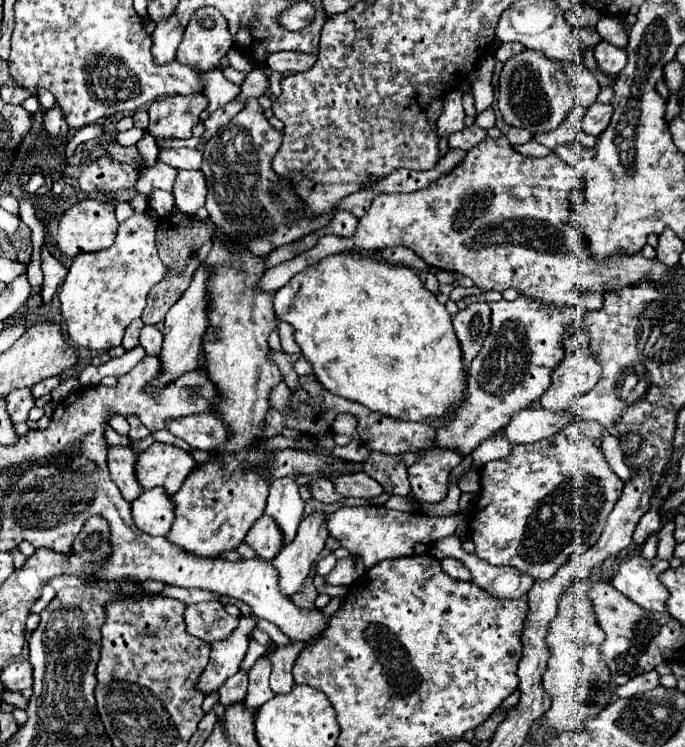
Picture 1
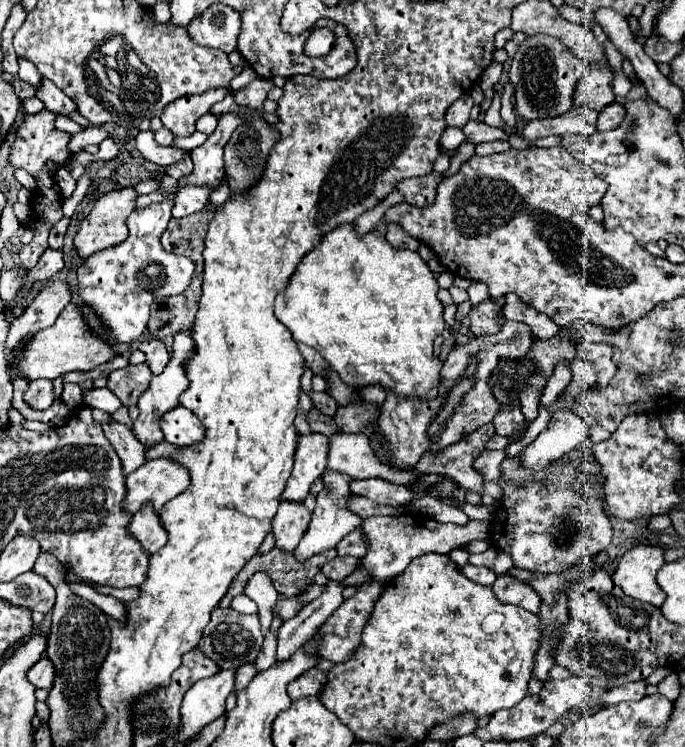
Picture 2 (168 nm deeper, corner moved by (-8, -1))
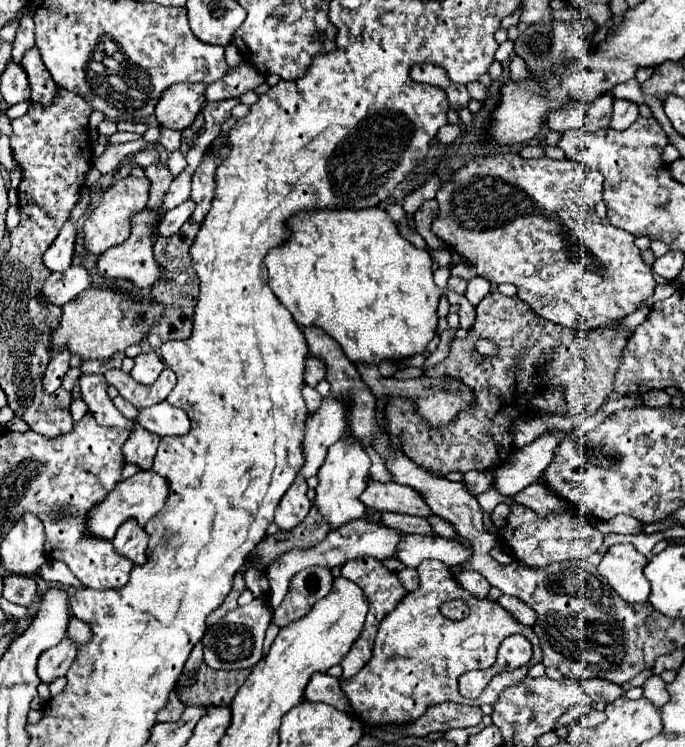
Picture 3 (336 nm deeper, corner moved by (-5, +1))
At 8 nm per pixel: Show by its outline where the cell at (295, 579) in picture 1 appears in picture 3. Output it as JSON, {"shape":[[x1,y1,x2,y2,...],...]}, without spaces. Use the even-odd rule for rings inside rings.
{"shape":[[339,440,329,448,329,454,317,474,319,484,315,488,317,496,315,496,313,504,319,510,319,514,327,520,331,530,337,530,343,524,357,520,365,514,365,506,361,504,359,494,365,490,365,484,369,478,369,466,371,466,371,462,369,462,369,456,363,452,361,442,345,444,343,440]]}

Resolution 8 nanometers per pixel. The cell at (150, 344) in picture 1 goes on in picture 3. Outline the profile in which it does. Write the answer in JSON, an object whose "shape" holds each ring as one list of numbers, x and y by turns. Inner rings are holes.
{"shape":[[147,350,135,358,135,366,131,370,131,376,141,384,153,384,163,368,165,368,163,358,155,350]]}

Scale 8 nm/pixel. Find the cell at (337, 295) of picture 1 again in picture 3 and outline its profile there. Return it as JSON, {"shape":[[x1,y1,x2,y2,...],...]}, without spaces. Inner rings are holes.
{"shape":[[365,208,365,210,313,210,313,212,303,212,299,216,293,216,289,220,289,228,291,228,291,238,279,246,273,248,267,256,265,256,265,266,269,270,269,286,273,290,273,294,279,298,279,302,291,312,293,320,303,326,315,326,321,328,327,336,331,336,341,350,345,352,345,356,351,362,361,362,361,364,381,364,385,360,393,362,393,364,401,364,403,360,409,360,417,354,421,354,427,344,433,340,435,330,437,330,437,306,439,306,439,296,443,294,443,290,433,282,433,260,429,258,427,250,419,250,415,248,409,240,405,240,399,234,399,228,389,220,387,212,381,208]]}

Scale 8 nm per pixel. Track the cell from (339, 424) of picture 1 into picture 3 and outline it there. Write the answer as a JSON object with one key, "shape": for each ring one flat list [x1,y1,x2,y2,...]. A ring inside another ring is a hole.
{"shape":[[307,358,307,368,305,368,305,382,309,386,317,386,325,378,325,362,321,358]]}

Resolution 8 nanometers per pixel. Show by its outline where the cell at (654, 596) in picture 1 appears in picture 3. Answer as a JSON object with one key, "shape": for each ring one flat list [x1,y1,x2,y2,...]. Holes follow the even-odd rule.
{"shape":[[615,544,607,550,597,572,613,586,613,590,631,604,647,602,651,584,643,576,647,558,635,550,633,544]]}

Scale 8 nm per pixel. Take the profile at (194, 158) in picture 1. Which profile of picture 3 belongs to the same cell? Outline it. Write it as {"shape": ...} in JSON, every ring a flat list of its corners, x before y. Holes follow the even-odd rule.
{"shape":[[145,148,145,150,141,150,141,152,135,156,135,162,137,162,141,168,145,168,145,166,149,166,149,164,157,164,157,162,159,162,159,152,157,152,155,148]]}

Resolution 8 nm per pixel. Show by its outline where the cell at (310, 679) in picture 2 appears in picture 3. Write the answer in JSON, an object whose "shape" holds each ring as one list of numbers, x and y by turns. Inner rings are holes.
{"shape":[[315,672,311,676,309,684,305,686,305,700,309,700,309,702,325,702,325,704,335,706,337,710,351,712,349,702,347,702,345,694,339,688,339,680,329,676,329,674]]}

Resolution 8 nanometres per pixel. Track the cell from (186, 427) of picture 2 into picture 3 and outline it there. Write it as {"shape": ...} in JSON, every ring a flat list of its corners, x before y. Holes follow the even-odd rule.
{"shape":[[159,402,139,410,137,422,159,436,185,436,189,432,189,418,185,410,175,408,169,402]]}

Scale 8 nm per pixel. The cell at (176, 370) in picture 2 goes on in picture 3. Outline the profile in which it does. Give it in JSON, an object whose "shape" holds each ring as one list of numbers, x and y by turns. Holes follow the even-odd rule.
{"shape":[[139,424,133,428,129,440,125,442,123,446,123,456,125,456,125,462,135,462,139,464,143,470,151,468,153,464,153,456,157,452,157,446,159,446,159,436,141,428]]}

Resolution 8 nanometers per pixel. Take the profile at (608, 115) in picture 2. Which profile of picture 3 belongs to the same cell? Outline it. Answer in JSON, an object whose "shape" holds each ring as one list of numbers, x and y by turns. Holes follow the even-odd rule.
{"shape":[[615,100,613,102,613,118,611,118,611,128,615,130,625,130,629,128,639,116,637,104,629,100]]}

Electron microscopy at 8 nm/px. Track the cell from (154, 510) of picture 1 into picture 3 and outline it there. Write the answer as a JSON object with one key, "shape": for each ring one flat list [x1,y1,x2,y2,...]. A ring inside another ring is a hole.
{"shape":[[135,518,125,520,115,538,113,538,113,546,121,556,131,558,135,564,145,564,147,560,147,544,149,544,149,534,145,532,145,528,141,528,137,524]]}

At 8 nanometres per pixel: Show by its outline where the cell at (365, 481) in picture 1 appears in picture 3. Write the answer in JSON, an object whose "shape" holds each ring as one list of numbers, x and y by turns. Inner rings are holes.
{"shape":[[369,480,359,500,365,506,381,510,381,512,389,510,389,512,401,512,401,514,421,516,421,518,431,514,425,500,411,486,401,486,397,482,381,484,381,482]]}

